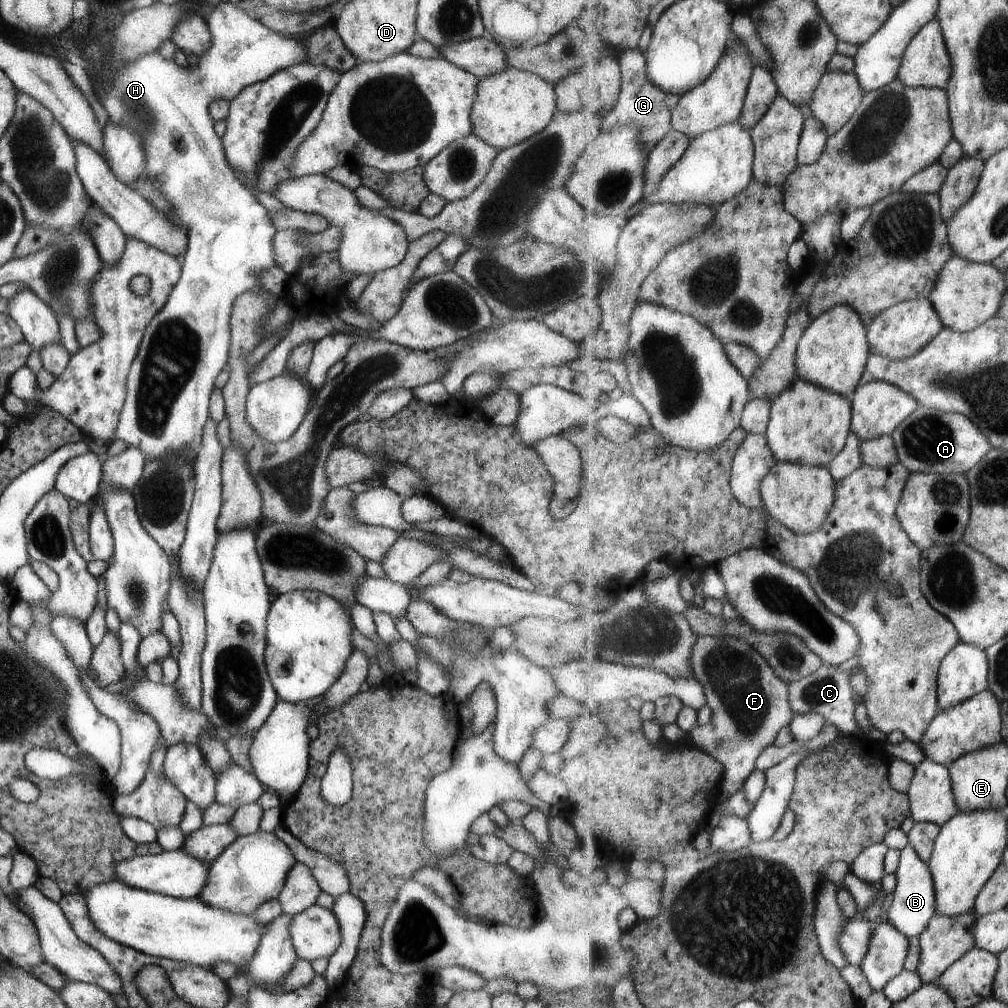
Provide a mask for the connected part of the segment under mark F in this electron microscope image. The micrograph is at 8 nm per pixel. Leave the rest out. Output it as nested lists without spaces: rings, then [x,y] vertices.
[[[698,637],[691,664],[695,678],[706,689],[712,722],[691,731],[689,739],[691,744],[723,763],[724,778],[719,784],[718,802],[727,802],[744,788],[745,781],[757,769],[756,762],[762,750],[773,745],[779,732],[794,719],[789,684],[776,674],[756,648],[735,637]]]

